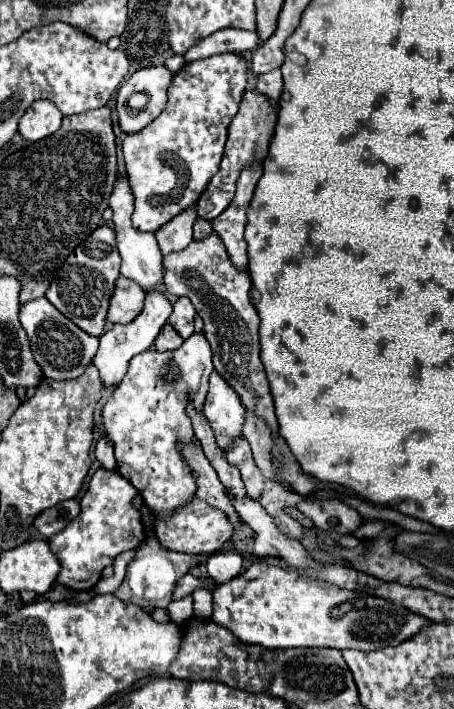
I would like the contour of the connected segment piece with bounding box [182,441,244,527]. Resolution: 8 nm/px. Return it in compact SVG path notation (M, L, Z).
M196 441L192 447L186 445L186 449L182 449L182 451L188 459L188 465L194 467L194 471L198 475L198 493L196 493L196 497L214 505L214 507L220 507L220 511L224 511L226 517L230 517L230 523L234 527L242 527L244 523L240 519L240 515L236 513L236 509L232 505L232 499L226 493L226 487L220 483L216 471L212 469L208 459L204 457L204 453L200 449L200 443Z

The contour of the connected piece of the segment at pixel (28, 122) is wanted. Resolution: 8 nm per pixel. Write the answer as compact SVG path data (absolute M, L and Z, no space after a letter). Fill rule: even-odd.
M34 101L20 117L18 133L26 141L40 141L60 129L62 113L50 101Z

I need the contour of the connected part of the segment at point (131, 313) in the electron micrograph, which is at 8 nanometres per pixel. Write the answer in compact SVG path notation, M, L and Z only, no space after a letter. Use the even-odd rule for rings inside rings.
M120 275L116 281L112 299L110 299L108 321L110 323L130 323L142 311L144 297L146 293L134 281L128 281L126 277Z

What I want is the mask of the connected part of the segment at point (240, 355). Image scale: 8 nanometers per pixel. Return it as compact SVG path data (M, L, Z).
M212 233L200 241L192 241L184 251L180 253L172 253L164 257L164 285L172 295L184 295L192 301L196 313L202 317L204 321L204 335L212 347L212 361L214 361L214 369L220 373L220 377L224 377L224 381L240 395L240 401L246 409L250 409L256 417L264 419L266 425L272 431L272 439L278 437L278 421L274 417L274 399L270 395L270 387L268 387L268 379L264 373L264 365L260 361L260 343L258 343L258 311L254 309L254 305L250 303L250 275L246 269L238 269L232 259L228 257L228 251L222 243L222 239Z

